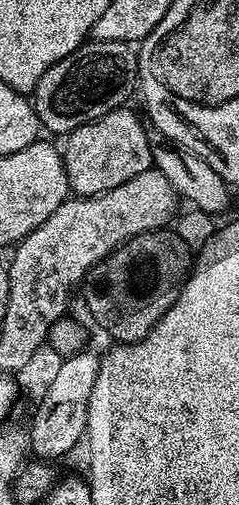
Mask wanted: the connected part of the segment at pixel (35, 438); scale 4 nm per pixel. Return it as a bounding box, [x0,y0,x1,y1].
[28,349,101,461]

